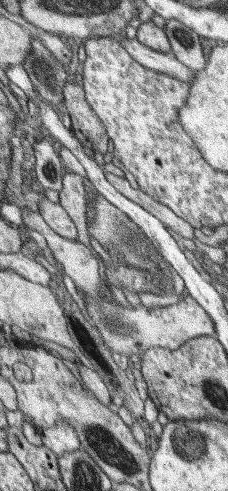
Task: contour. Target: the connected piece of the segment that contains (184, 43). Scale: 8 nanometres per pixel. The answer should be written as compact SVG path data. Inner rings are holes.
M170 19L166 25L167 35L173 43L173 52L194 70L207 68L209 59L203 51L200 33L178 19Z

